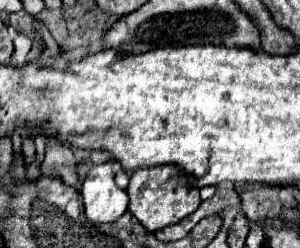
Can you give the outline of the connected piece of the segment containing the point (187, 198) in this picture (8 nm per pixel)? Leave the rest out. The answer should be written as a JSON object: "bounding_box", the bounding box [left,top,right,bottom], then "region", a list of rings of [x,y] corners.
{"bounding_box":[126,164,202,232],"region":[[[164,164],[156,168],[148,166],[148,168],[134,170],[126,192],[130,196],[128,210],[148,232],[156,232],[164,226],[180,222],[182,218],[190,216],[202,202],[198,188],[190,186],[186,172],[174,164]]]}

